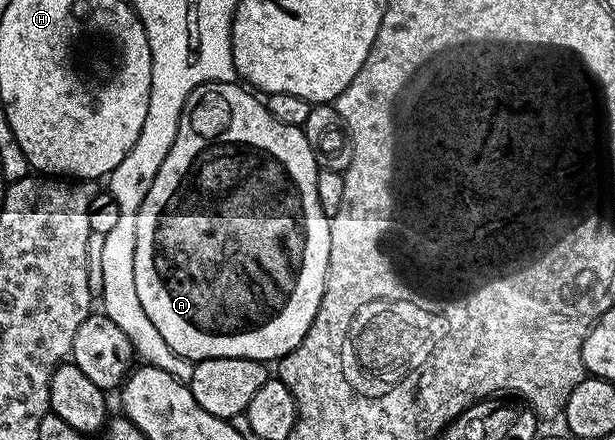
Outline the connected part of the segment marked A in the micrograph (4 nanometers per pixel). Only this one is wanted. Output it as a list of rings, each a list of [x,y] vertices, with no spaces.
[[[211,81],[200,85],[188,96],[180,113],[178,135],[174,135],[174,143],[166,159],[162,159],[162,167],[158,167],[158,175],[154,175],[150,191],[146,191],[146,199],[142,199],[142,207],[136,216],[134,247],[134,287],[138,291],[138,300],[142,302],[142,311],[146,311],[150,323],[158,327],[158,335],[170,343],[179,357],[187,357],[193,363],[205,361],[208,357],[241,357],[276,363],[302,343],[320,306],[330,259],[330,219],[322,211],[322,203],[318,203],[317,172],[316,156],[314,151],[310,151],[303,128],[280,122],[265,102],[243,84]]]

